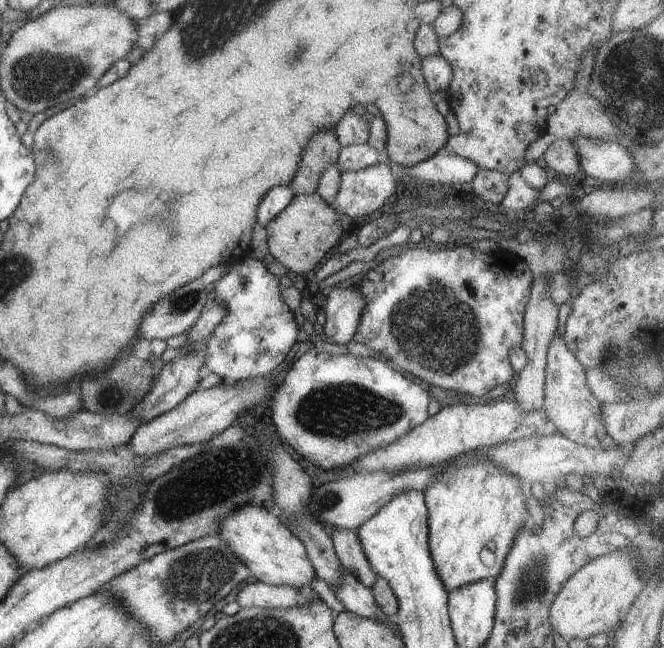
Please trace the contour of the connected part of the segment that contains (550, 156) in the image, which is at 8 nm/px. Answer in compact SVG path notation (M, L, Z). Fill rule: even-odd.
M570 139L554 140L541 159L554 172L564 176L575 176L581 170L575 144Z

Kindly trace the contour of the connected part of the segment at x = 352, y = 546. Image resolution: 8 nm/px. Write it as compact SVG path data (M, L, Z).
M332 528L329 535L332 537L335 553L345 570L352 572L364 586L371 589L378 577L368 562L355 531Z

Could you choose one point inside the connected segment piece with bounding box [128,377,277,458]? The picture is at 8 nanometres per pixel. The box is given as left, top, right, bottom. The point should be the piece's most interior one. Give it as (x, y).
(204, 414)

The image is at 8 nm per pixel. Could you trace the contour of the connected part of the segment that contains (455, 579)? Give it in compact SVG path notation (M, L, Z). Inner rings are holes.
M462 455L446 464L423 492L427 506L428 548L434 568L448 592L492 578L496 580L503 572L514 540L534 520L526 508L526 500L532 495L524 492L524 481L518 476L495 466L485 455Z

